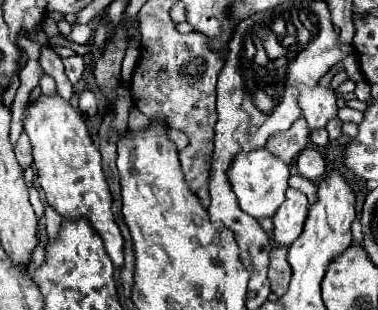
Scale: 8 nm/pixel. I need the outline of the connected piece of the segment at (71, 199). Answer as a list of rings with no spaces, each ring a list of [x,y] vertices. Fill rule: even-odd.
[[[42,95],[38,101],[28,105],[24,117],[24,131],[30,137],[34,167],[38,171],[38,183],[46,193],[48,203],[64,217],[76,219],[86,217],[98,235],[104,239],[104,247],[114,261],[114,267],[124,265],[122,245],[124,239],[110,211],[112,195],[102,171],[102,155],[92,143],[86,121],[78,109],[56,95]]]

